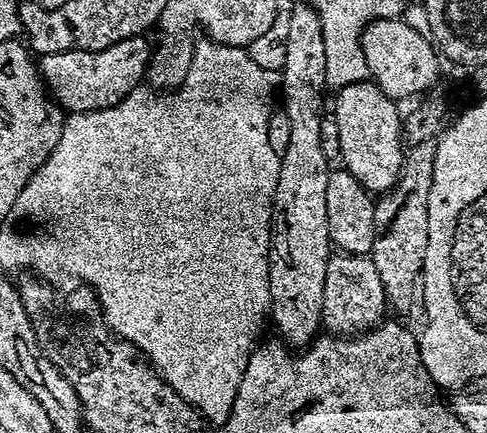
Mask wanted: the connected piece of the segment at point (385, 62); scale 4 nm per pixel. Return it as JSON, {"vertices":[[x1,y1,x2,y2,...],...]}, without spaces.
{"vertices":[[403,19,375,20,364,28,360,43,368,74,391,99,401,101,401,98,411,95,417,97,438,84,441,61,434,44,409,27]]}

